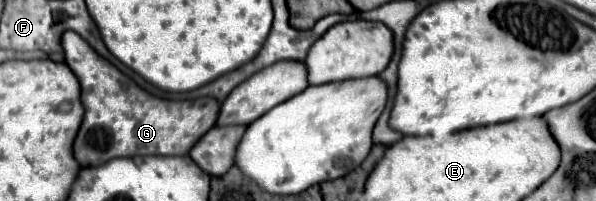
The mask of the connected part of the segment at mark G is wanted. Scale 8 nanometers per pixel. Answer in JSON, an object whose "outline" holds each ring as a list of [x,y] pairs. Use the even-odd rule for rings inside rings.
{"outline":[[[75,31],[63,35],[65,63],[81,81],[85,119],[75,139],[75,159],[81,167],[103,165],[115,157],[135,155],[187,155],[191,147],[215,125],[221,103],[213,97],[193,101],[167,101],[143,91],[113,63],[103,59]]]}

